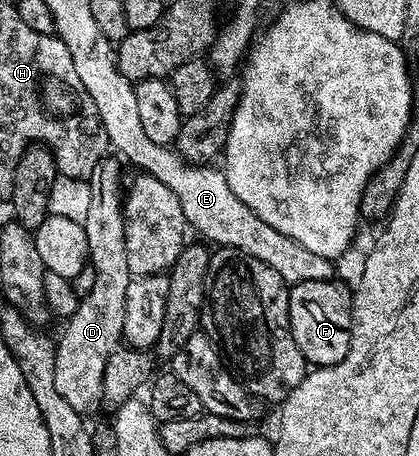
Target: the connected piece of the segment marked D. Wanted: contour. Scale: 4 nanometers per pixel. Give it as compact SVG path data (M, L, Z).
M105 157L91 173L90 209L87 210L83 227L89 245L88 263L94 269L94 285L90 293L81 298L76 312L63 324L64 332L60 339L58 335L56 343L54 383L58 385L58 393L66 397L70 409L85 417L91 416L91 411L98 410L104 403L102 373L106 373L110 353L121 346L124 337L122 321L126 317L126 289L134 277L126 261L126 191L122 183L120 187L120 166L119 158Z

